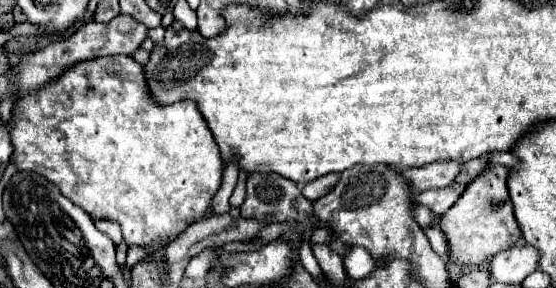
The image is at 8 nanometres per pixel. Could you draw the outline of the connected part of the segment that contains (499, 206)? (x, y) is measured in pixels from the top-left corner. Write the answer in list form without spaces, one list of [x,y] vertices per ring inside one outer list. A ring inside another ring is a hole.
[[[489,165],[479,177],[473,179],[473,183],[467,185],[463,197],[459,197],[453,209],[439,217],[439,225],[449,241],[449,257],[457,265],[479,265],[519,241],[521,229],[513,215],[513,205],[507,191],[509,173],[511,171],[503,165]]]

